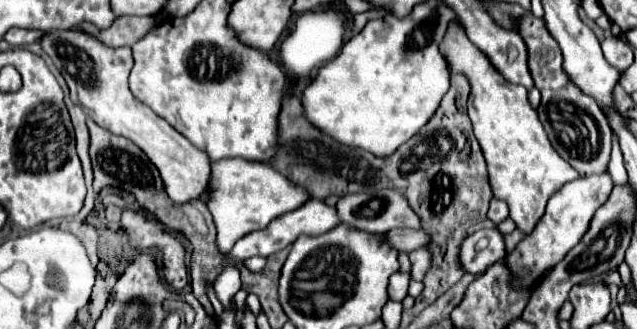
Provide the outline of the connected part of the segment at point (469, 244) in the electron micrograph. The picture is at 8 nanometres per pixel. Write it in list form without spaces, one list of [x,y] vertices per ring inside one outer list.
[[[480,228],[464,238],[460,246],[460,264],[464,272],[482,274],[488,266],[504,258],[504,238],[496,228]]]

